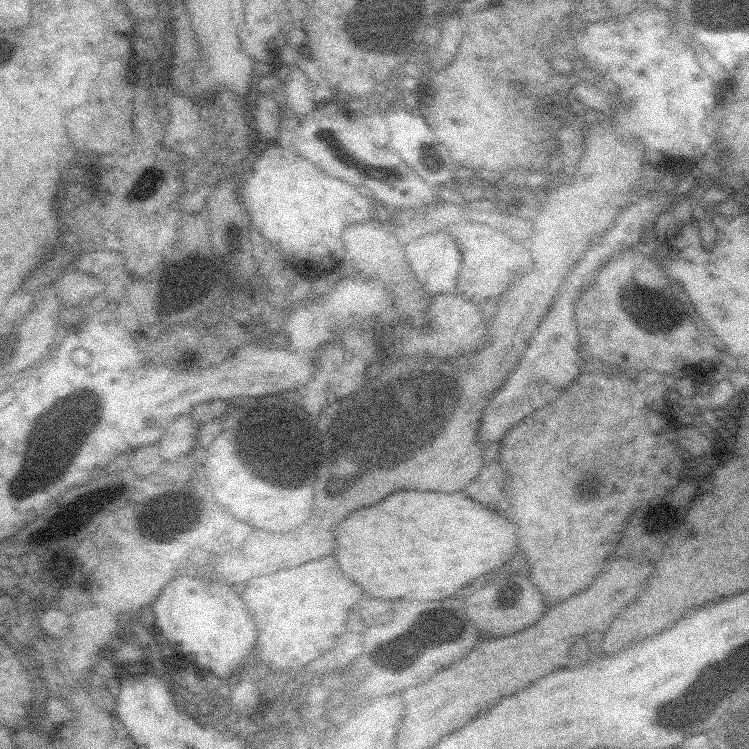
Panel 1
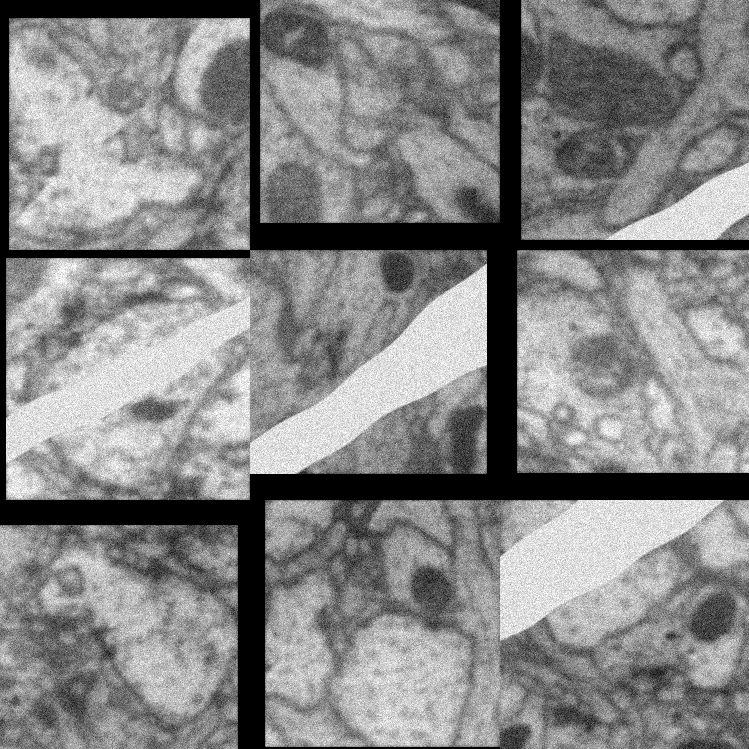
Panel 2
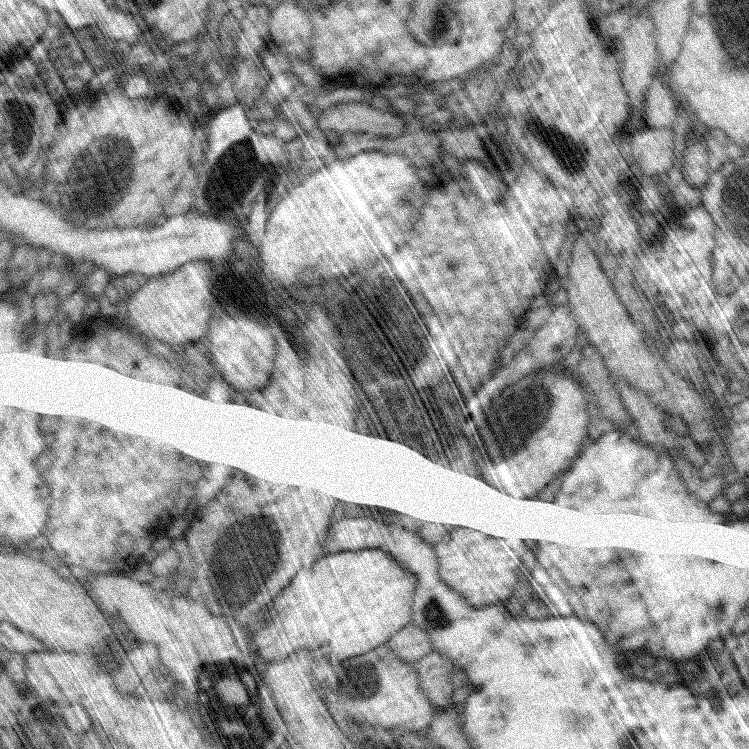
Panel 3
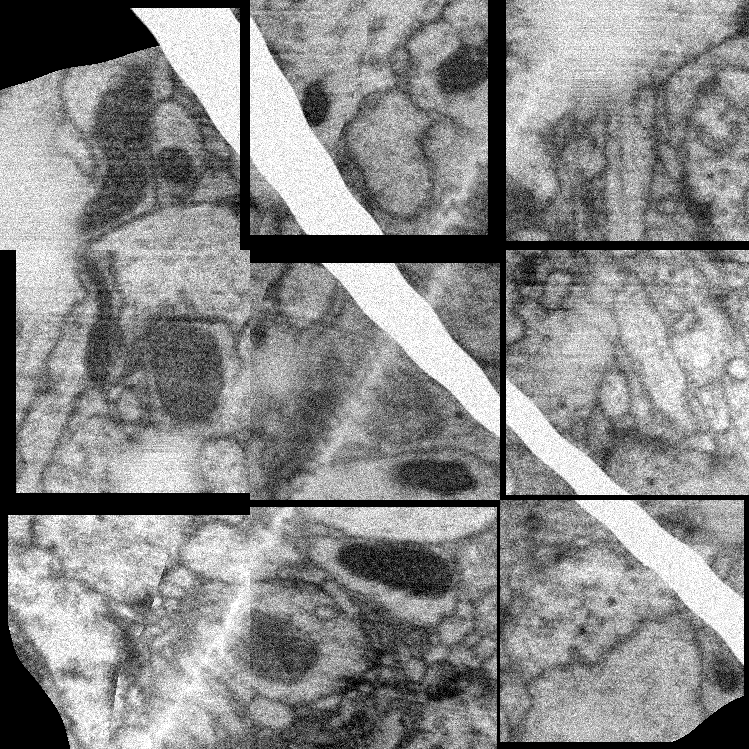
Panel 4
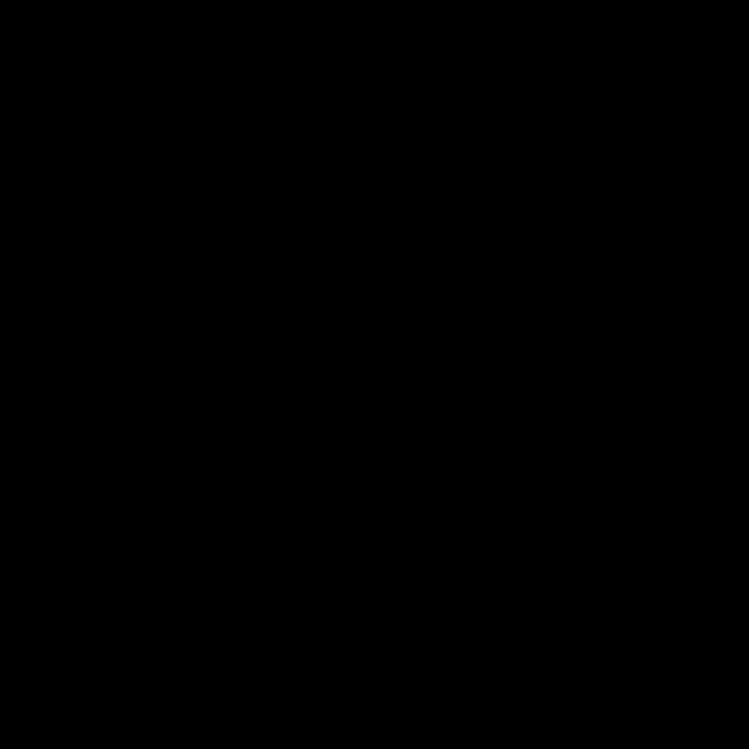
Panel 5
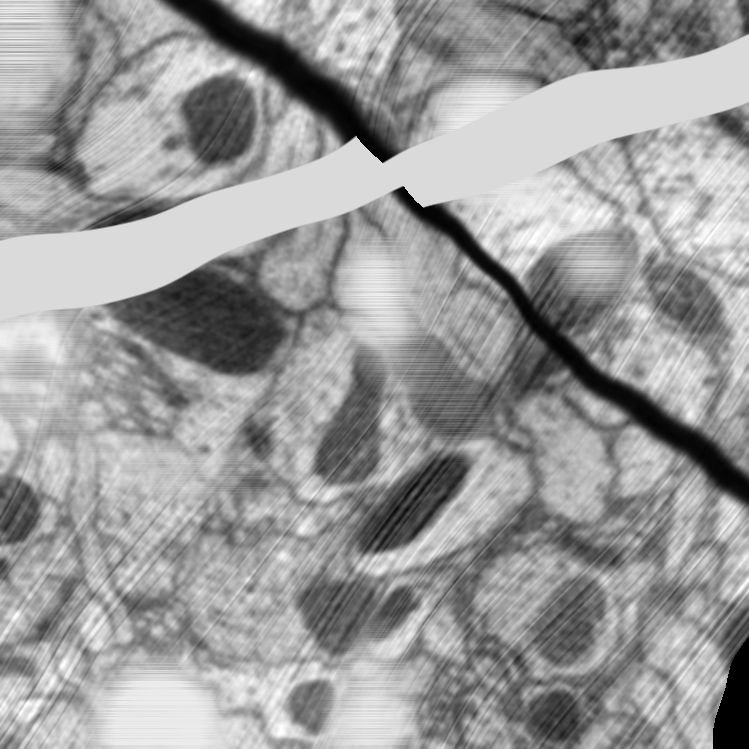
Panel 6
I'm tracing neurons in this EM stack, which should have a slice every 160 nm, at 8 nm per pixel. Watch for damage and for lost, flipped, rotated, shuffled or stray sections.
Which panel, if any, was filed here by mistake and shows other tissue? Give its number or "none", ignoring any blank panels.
none

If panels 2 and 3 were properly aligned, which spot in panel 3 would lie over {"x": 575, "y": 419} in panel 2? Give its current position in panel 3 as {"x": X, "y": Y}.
{"x": 113, "y": 111}

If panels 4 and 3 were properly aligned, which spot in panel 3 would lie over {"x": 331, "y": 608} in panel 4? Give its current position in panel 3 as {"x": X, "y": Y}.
{"x": 176, "y": 168}

